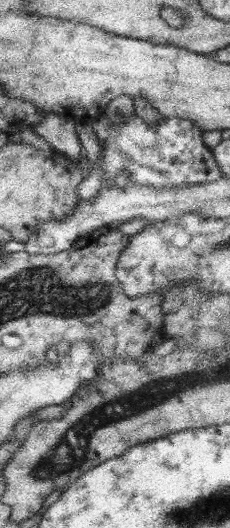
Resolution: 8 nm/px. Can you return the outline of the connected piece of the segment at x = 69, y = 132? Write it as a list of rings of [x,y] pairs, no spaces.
[[[43,113],[41,123],[35,126],[35,134],[45,139],[52,148],[77,160],[85,155],[74,119],[58,116],[56,113]]]

